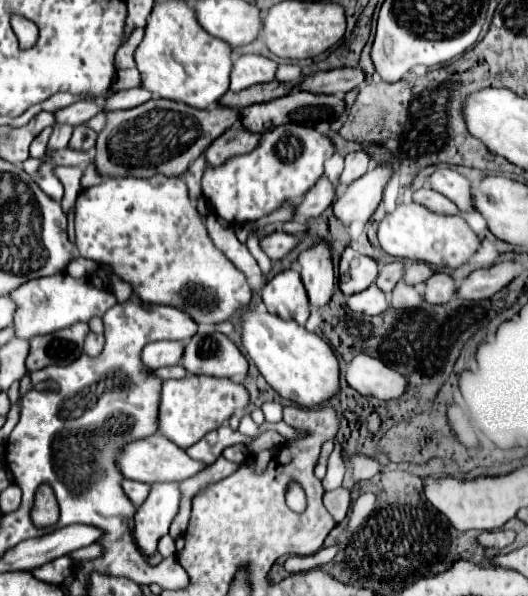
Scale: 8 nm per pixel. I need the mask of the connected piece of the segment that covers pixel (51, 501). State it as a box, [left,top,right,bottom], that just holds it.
[33,485,59,523]

